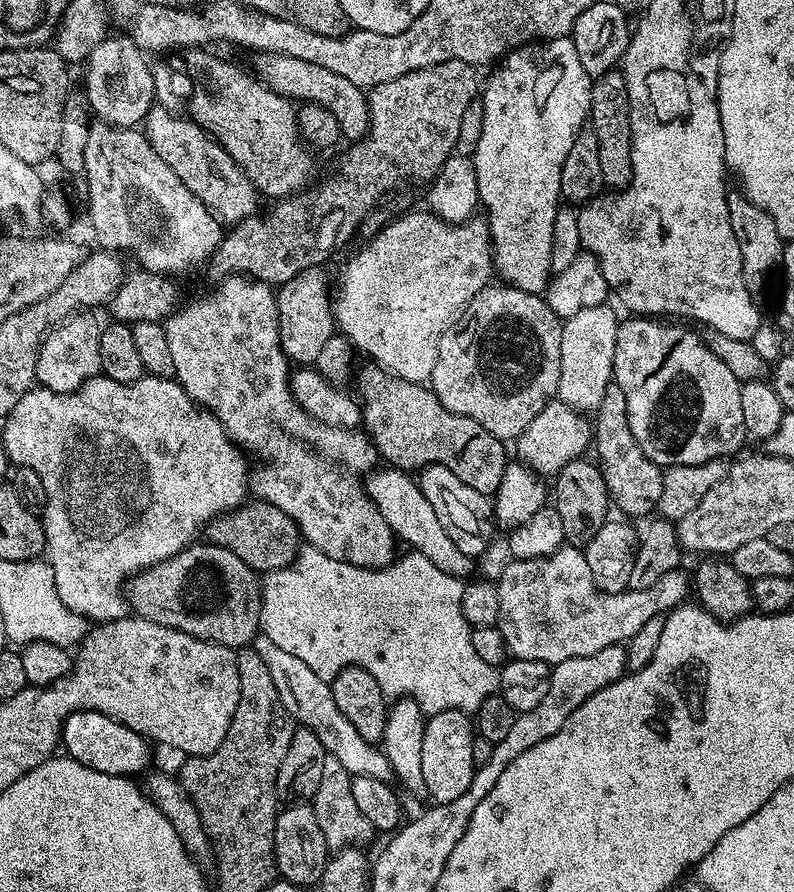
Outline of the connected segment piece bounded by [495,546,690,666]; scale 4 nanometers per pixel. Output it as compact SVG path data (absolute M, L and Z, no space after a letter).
M561 546L548 556L530 557L526 559L509 559L500 582L495 585L500 613L498 627L505 636L507 649L517 660L533 660L556 665L566 662L566 658L582 658L586 654L598 654L598 650L606 650L606 646L624 644L632 639L650 618L664 616L674 608L679 608L690 596L690 576L684 570L670 574L662 574L654 586L637 592L625 590L620 593L601 591L587 565L585 553L576 546Z

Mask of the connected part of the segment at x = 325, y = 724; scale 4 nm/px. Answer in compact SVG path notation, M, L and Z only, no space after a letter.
M257 635L254 647L258 658L266 662L266 670L270 670L270 678L274 678L274 690L278 690L278 698L282 698L282 706L291 714L293 721L301 728L309 728L314 734L318 734L318 742L328 751L331 759L342 762L352 777L365 776L366 778L378 778L379 780L391 781L393 779L392 766L383 751L377 745L366 742L358 730L350 722L346 722L346 714L338 710L334 703L334 694L329 681L323 680L302 658L294 658L294 654L282 650L270 642L266 635Z

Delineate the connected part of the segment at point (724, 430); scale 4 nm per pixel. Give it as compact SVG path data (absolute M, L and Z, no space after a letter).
M656 318L628 319L632 320L625 319L616 335L612 379L622 386L622 394L626 394L630 434L634 434L634 442L642 446L646 458L661 466L694 466L735 457L746 436L740 393L742 382L730 374L730 366L715 356L699 335L695 336L688 328L679 328L676 322L661 322Z

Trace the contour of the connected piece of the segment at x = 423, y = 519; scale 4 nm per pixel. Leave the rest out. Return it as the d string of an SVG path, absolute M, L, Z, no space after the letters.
M391 466L382 468L367 479L366 487L368 495L375 501L380 513L391 526L393 535L403 543L405 540L409 549L430 558L430 562L434 562L434 566L438 566L438 570L451 576L468 578L472 572L472 564L474 564L473 557L458 550L458 546L454 544L450 534L446 534L442 522L438 522L438 514L434 514L434 506L430 506L430 502L426 502L426 494L422 494L419 483L413 477L411 480L408 477L411 475L407 471Z

